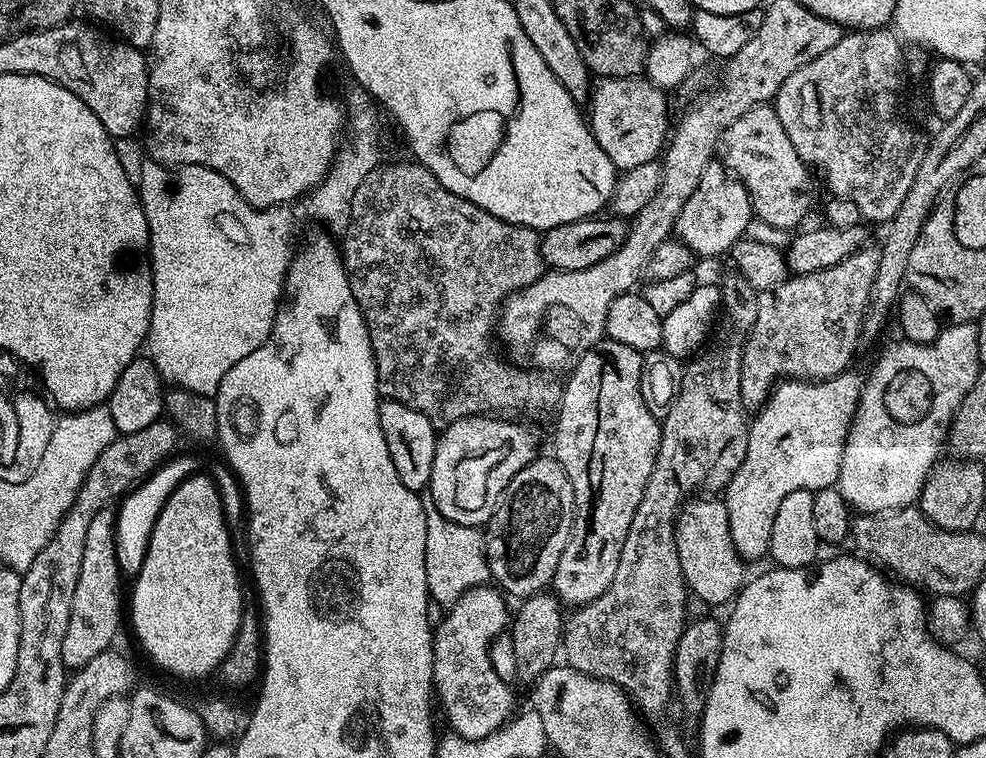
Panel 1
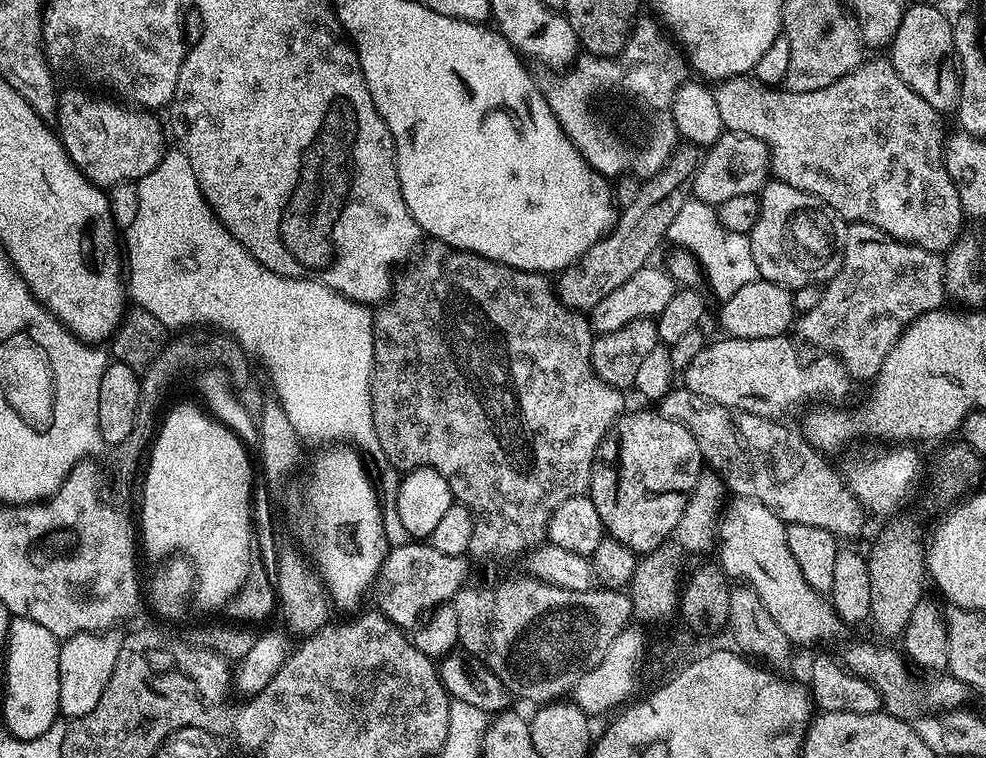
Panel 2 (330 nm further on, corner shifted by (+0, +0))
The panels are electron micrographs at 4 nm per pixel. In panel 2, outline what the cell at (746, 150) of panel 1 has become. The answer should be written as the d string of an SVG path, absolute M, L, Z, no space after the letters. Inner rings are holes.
M769 182L759 193L760 214L750 233L750 250L753 251L754 265L759 279L780 284L783 288L795 290L808 285L827 285L844 264L845 221L826 202L806 194L789 184Z

